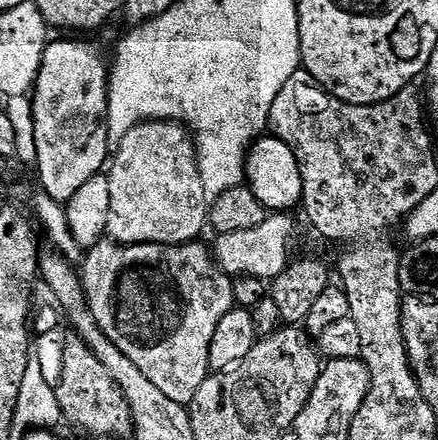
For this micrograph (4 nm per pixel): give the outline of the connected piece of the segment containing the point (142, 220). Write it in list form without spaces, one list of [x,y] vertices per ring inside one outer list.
[[[145,121],[143,125],[132,127],[128,135],[117,145],[116,152],[108,165],[108,188],[112,191],[112,207],[108,215],[107,234],[120,245],[182,245],[186,241],[199,240],[208,225],[208,198],[204,191],[204,183],[198,166],[198,150],[194,148],[194,139],[189,129],[179,125],[177,121]]]

